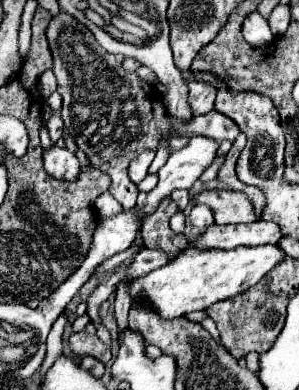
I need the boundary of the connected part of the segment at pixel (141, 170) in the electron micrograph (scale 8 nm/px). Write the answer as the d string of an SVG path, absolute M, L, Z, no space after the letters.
M145 149L143 153L139 153L139 155L131 161L131 165L129 165L129 177L131 177L133 183L139 185L139 183L145 179L153 157L155 157L155 151L153 151L153 149Z

